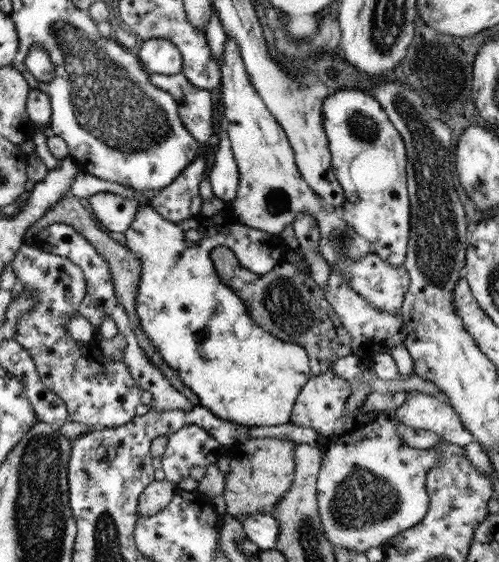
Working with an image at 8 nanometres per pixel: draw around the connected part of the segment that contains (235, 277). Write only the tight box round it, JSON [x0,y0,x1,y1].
[209,246,352,377]

